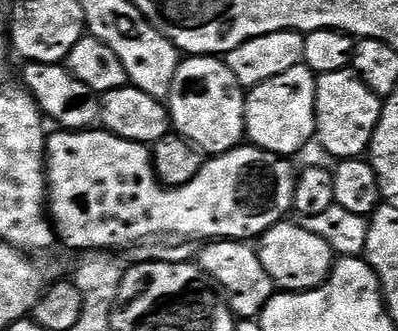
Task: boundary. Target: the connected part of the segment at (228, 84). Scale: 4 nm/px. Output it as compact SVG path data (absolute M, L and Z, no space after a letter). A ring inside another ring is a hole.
M193 55L184 58L177 69L173 89L169 96L171 126L184 139L198 147L204 156L225 155L244 142L245 89L233 77L233 69L213 55Z

